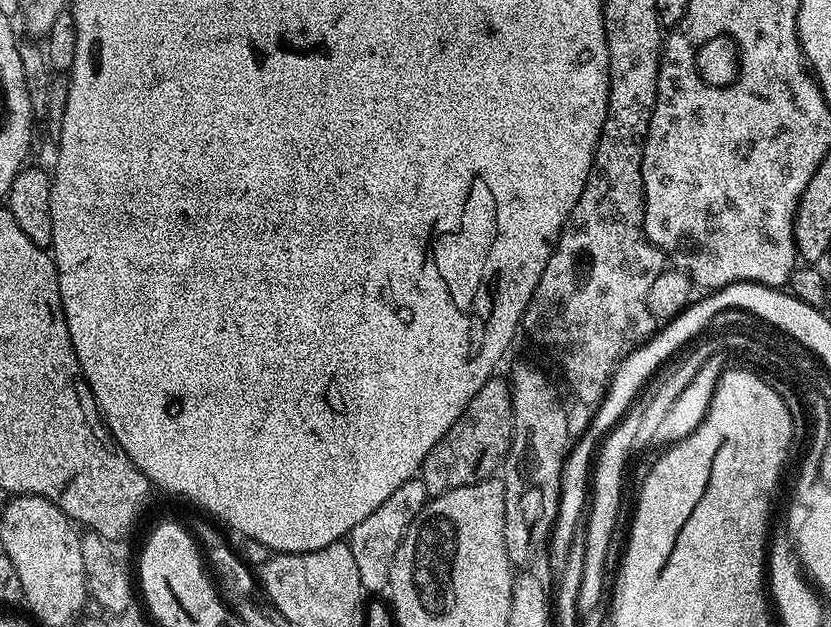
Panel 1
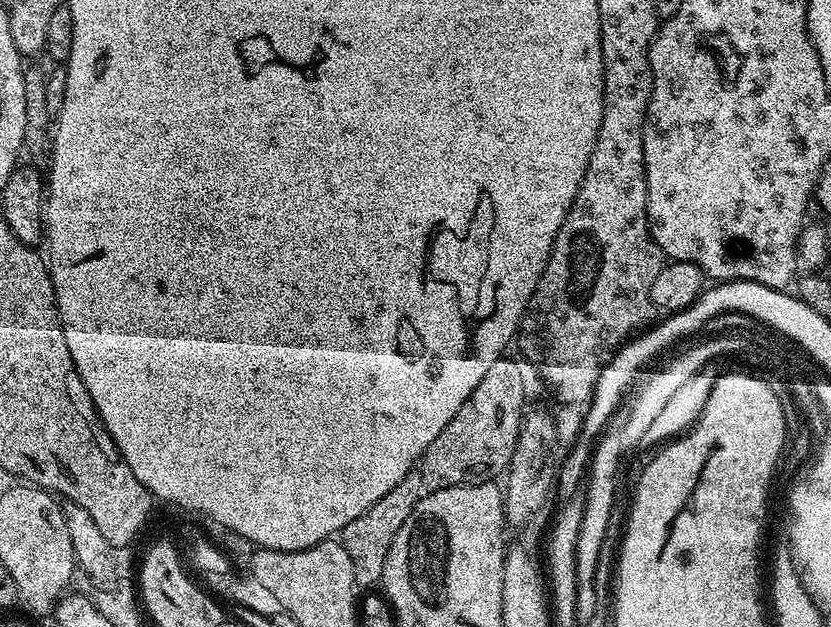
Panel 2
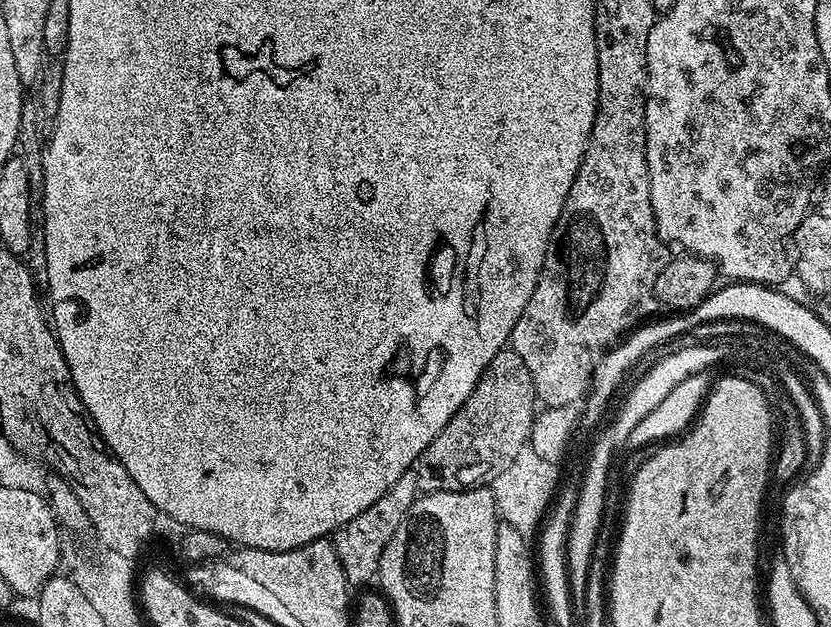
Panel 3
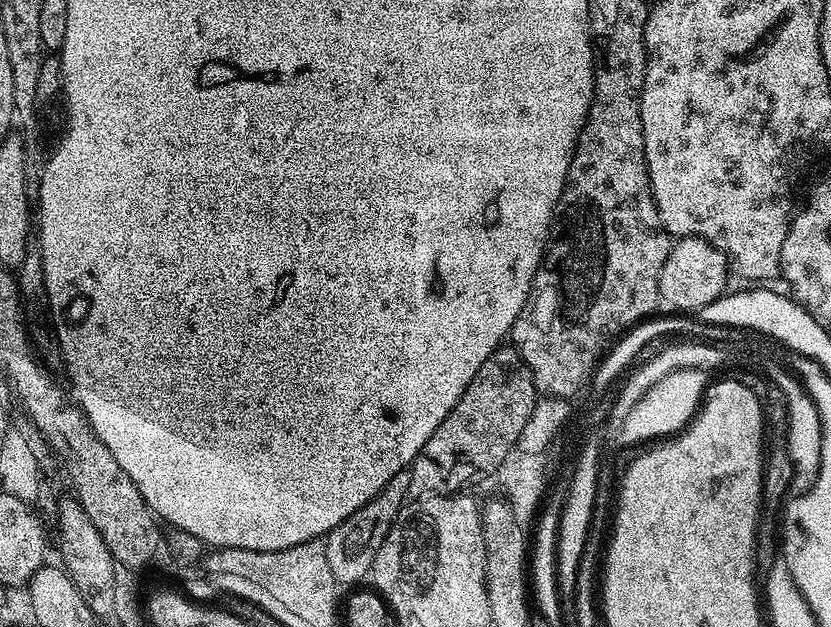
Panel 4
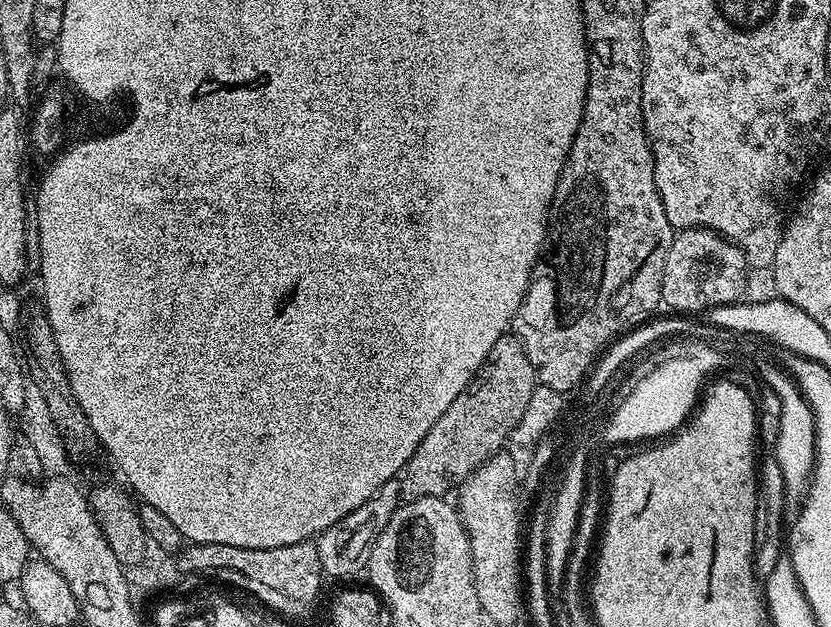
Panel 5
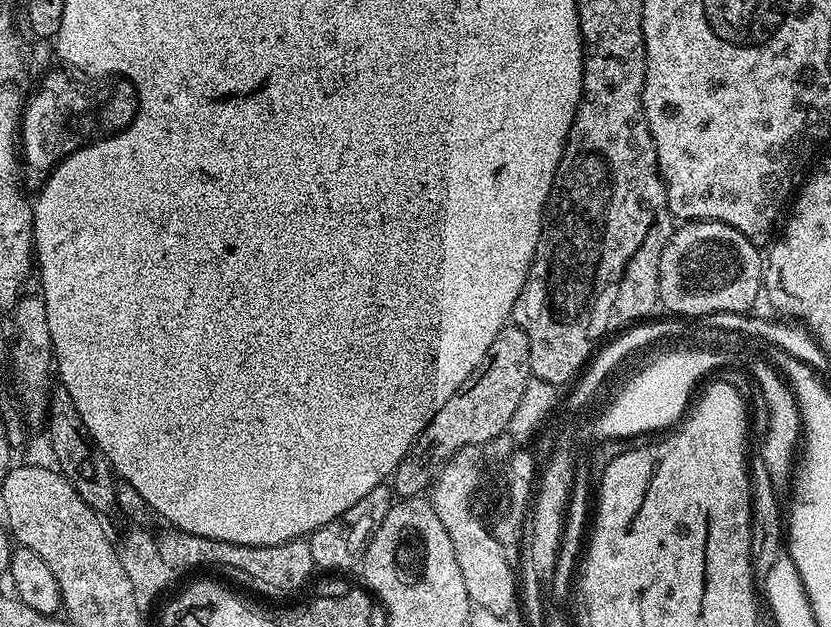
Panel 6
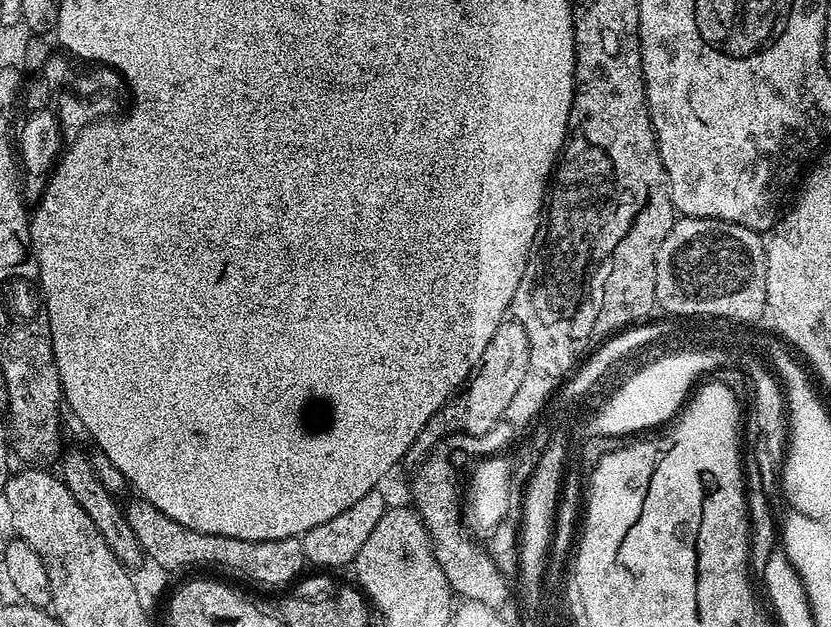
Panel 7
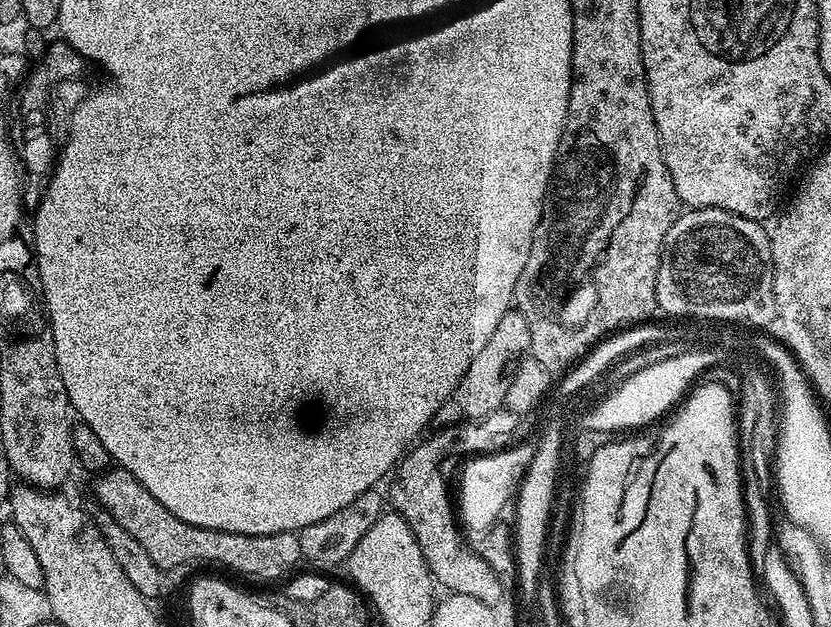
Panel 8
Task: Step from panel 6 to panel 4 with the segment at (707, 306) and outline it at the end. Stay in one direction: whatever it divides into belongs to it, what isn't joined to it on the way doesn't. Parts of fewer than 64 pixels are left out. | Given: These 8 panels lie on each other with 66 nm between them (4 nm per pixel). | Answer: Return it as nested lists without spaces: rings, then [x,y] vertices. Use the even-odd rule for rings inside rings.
[[[681,236],[673,243],[658,278],[661,301],[677,308],[677,313],[695,314],[700,308],[705,308],[719,296],[725,295],[729,287],[728,272],[730,276],[730,261],[721,248],[715,248],[713,244],[697,236]]]

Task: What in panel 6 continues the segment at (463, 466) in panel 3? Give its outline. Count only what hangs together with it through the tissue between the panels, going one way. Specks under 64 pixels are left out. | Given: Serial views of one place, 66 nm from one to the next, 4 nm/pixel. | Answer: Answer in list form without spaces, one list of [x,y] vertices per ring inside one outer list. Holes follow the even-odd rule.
[[[509,322],[502,330],[498,330],[498,338],[490,342],[486,358],[482,358],[471,381],[457,387],[450,402],[446,402],[446,406],[442,406],[442,410],[430,418],[422,434],[418,434],[418,438],[412,441],[410,450],[394,473],[395,495],[400,498],[421,495],[437,479],[438,469],[456,453],[464,451],[467,444],[496,435],[503,428],[504,421],[514,416],[514,410],[518,410],[522,390],[526,390],[531,379],[530,342],[515,322]]]

